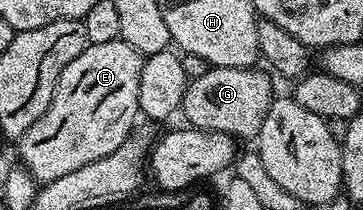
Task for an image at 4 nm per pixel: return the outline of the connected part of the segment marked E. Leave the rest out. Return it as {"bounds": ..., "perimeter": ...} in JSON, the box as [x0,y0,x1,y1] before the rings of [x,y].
{"bounds":[19,40,144,184],"perimeter":[[[112,40],[111,42],[95,43],[86,45],[86,48],[80,52],[79,56],[72,59],[71,62],[63,68],[62,74],[59,76],[59,82],[56,84],[55,94],[52,96],[51,106],[48,110],[41,115],[34,126],[31,126],[30,130],[27,130],[22,134],[19,147],[21,147],[20,163],[24,165],[26,171],[34,177],[37,182],[46,184],[51,182],[55,178],[63,178],[63,174],[71,174],[75,170],[79,170],[79,166],[87,166],[87,162],[95,162],[99,158],[103,158],[107,154],[111,154],[115,150],[119,150],[119,146],[123,146],[123,142],[129,139],[132,133],[132,126],[135,122],[135,118],[138,119],[140,108],[138,106],[139,98],[139,77],[142,73],[142,62],[144,60],[143,55],[135,50],[134,47],[129,46],[125,40]]]}

